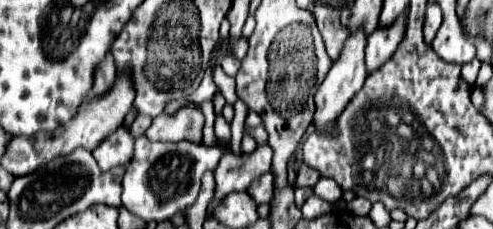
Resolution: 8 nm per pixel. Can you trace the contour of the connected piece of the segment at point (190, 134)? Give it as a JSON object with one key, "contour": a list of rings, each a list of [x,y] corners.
{"contour":[[[188,102],[174,116],[166,114],[156,116],[150,128],[144,132],[144,136],[150,142],[180,142],[180,140],[202,142],[202,128],[204,128],[204,114],[200,106]]]}

